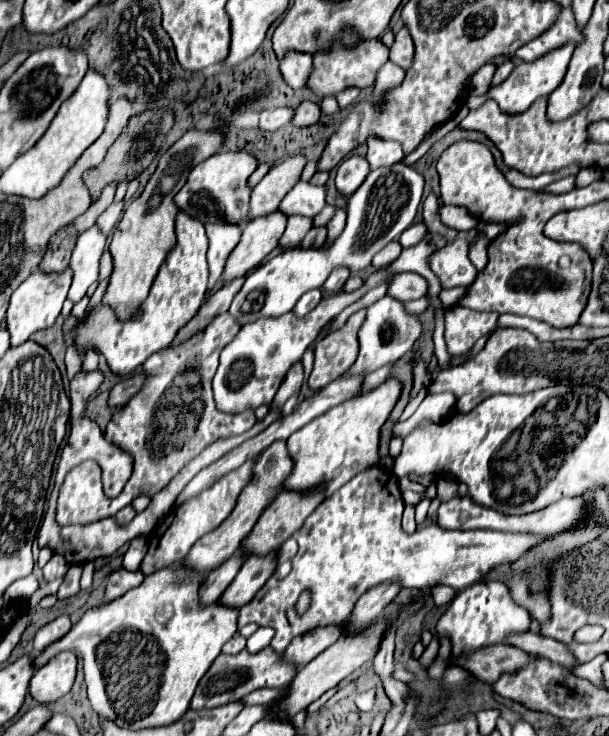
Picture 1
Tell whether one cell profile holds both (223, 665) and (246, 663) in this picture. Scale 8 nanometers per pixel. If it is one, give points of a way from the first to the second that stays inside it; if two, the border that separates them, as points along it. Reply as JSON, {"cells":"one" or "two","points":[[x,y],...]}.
{"cells":"one","points":[[235,666]]}

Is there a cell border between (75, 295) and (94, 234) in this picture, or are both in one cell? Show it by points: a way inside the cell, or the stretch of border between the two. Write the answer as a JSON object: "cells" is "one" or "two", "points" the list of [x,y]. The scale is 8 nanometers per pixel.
{"cells":"one","points":[[86,265]]}

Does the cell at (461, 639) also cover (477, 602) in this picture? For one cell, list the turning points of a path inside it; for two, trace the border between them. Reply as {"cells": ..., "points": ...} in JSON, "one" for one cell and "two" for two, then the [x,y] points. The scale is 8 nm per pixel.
{"cells":"one","points":[[460,638],[470,609]]}

